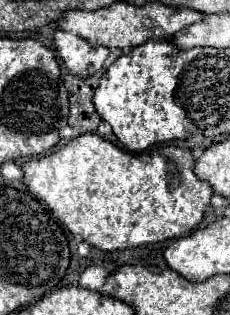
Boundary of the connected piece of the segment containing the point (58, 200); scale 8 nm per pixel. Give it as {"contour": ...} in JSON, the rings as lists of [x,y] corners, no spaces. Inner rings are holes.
{"contour":[[[94,133],[72,139],[56,153],[30,159],[22,165],[22,169],[24,183],[28,185],[30,193],[42,201],[52,211],[52,215],[70,229],[70,233],[82,235],[86,243],[102,251],[124,251],[130,247],[188,235],[204,221],[206,207],[214,195],[214,189],[196,177],[194,155],[190,149],[164,145],[136,155],[118,149],[114,143]]]}

